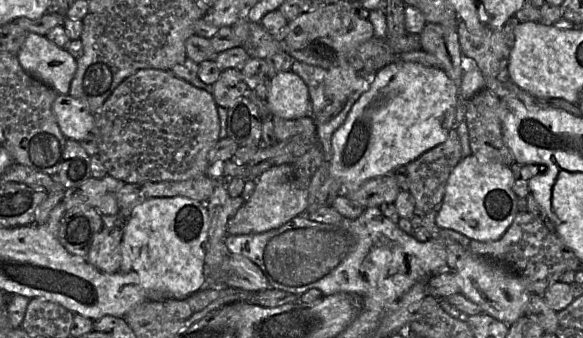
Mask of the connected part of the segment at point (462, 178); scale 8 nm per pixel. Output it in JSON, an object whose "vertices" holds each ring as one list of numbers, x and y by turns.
{"vertices":[[474,154,463,157,447,180,443,200,436,212,436,223,440,228,452,229,471,240,498,240,519,212,513,186,514,176,510,166,480,161]]}

